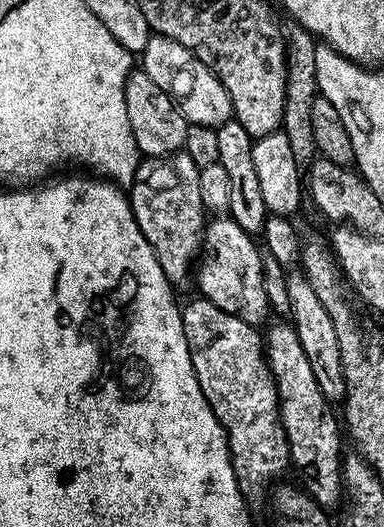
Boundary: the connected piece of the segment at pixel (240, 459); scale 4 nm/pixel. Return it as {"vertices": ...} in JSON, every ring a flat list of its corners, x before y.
{"vertices":[[204,297,196,298,181,307,183,333,187,337,187,349,191,353,191,365,195,369,199,389,203,389,203,397,207,397,207,405,211,405,221,428,225,430,229,442,229,459,233,462,239,489,246,500,254,501,261,494,262,498,270,484,277,481,272,479,279,478,291,467,287,437,283,433,281,414,277,408,277,386,269,372,269,363,265,360,263,339,258,328,247,321,239,321,239,317,231,317,231,313,223,313,223,309]]}

